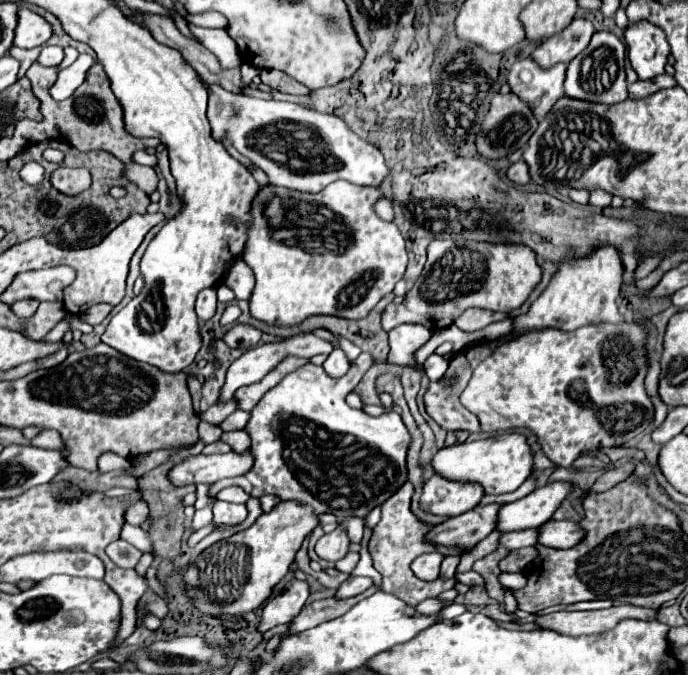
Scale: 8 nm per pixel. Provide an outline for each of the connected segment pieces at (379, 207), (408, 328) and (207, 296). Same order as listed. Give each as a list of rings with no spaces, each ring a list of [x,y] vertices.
[[[380,198],[380,200],[374,204],[374,212],[378,212],[378,216],[384,218],[384,220],[392,220],[392,218],[394,218],[392,204],[390,204],[388,198]]]
[[[400,324],[388,333],[390,339],[390,362],[416,364],[416,350],[420,350],[432,332],[422,324]]]
[[[204,288],[196,300],[196,314],[200,322],[206,322],[216,312],[216,288]]]

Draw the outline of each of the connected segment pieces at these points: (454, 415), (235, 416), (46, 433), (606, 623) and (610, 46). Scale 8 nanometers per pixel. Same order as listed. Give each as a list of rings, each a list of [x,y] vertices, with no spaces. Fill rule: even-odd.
[[[448,366],[448,376],[456,376],[458,382],[454,388],[442,388],[440,382],[430,382],[424,402],[426,402],[426,412],[446,430],[468,430],[468,432],[480,432],[478,418],[468,412],[458,396],[464,390],[466,382],[472,376],[472,368],[466,366]]]
[[[236,410],[220,424],[220,427],[223,432],[240,430],[246,426],[249,418],[249,412]]]
[[[42,430],[36,438],[30,440],[34,446],[40,446],[40,448],[60,448],[64,450],[64,444],[60,440],[60,434],[56,430]]]
[[[612,606],[608,610],[594,612],[552,612],[548,616],[536,616],[536,624],[546,630],[568,636],[590,636],[612,630],[624,618],[654,620],[656,610],[638,606]]]
[[[596,32],[588,48],[568,64],[566,82],[564,82],[566,94],[570,98],[604,102],[604,104],[616,104],[626,100],[628,84],[626,84],[624,62],[626,62],[626,46],[612,32]]]

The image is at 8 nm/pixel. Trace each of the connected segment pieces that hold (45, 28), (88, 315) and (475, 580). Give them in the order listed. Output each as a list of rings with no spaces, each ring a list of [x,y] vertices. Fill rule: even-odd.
[[[18,10],[14,46],[36,48],[36,46],[42,46],[50,36],[52,36],[52,26],[40,14],[30,10]]]
[[[100,303],[91,306],[84,314],[81,314],[81,318],[88,322],[90,325],[98,325],[110,314],[113,306],[107,303]]]
[[[470,570],[466,574],[456,574],[456,580],[466,584],[466,586],[484,586],[484,578],[474,570]]]

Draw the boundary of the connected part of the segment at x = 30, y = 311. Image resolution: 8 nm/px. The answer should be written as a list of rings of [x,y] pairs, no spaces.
[[[20,300],[20,302],[12,304],[12,312],[14,312],[18,318],[28,320],[28,318],[32,318],[32,316],[34,316],[34,312],[36,312],[38,304],[40,304],[40,302],[34,302],[34,300]]]

